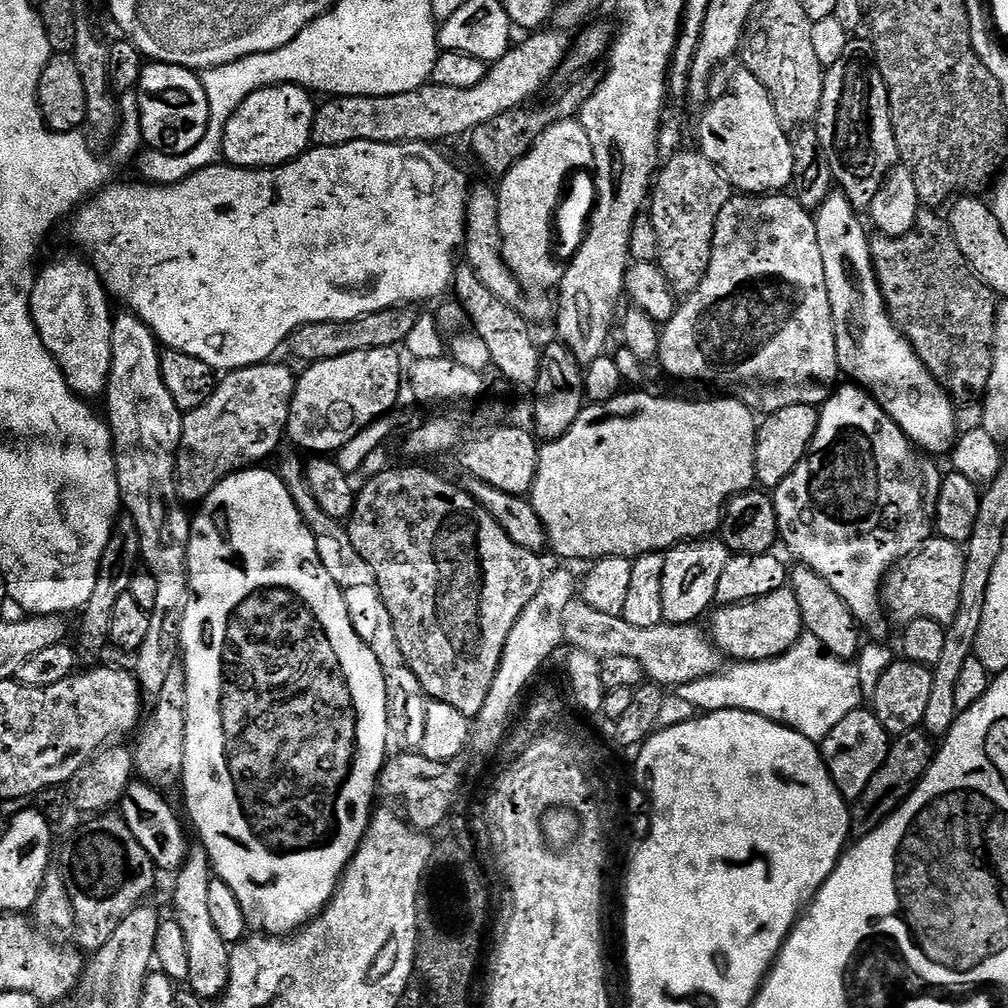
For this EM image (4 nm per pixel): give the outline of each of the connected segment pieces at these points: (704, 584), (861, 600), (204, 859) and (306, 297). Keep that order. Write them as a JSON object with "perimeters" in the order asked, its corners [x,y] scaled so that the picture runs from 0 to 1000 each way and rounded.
{"perimeters":[[[[713,534],[685,536],[663,545],[657,565],[657,609],[660,619],[690,619],[693,611],[710,599],[712,576],[716,574],[716,565],[720,565],[723,551],[718,537]]],[[[841,383],[845,385],[830,384],[825,392],[813,402],[811,426],[808,427],[808,435],[802,443],[802,449],[788,462],[788,466],[781,474],[768,485],[768,495],[770,498],[770,513],[772,514],[772,526],[774,527],[773,535],[776,540],[786,547],[786,552],[797,563],[803,563],[812,573],[817,573],[820,580],[825,582],[831,588],[831,593],[843,601],[847,609],[849,618],[853,620],[858,628],[861,627],[866,636],[876,636],[876,631],[881,627],[882,612],[879,610],[879,604],[875,598],[875,580],[882,567],[889,563],[893,557],[910,548],[914,542],[927,532],[927,521],[929,518],[929,499],[933,489],[933,477],[935,468],[929,465],[930,457],[922,454],[916,447],[910,445],[909,441],[901,436],[893,424],[884,417],[875,407],[874,403],[866,394],[852,383]]],[[[194,835],[188,840],[183,857],[174,866],[175,882],[171,885],[171,897],[175,900],[173,912],[181,919],[181,927],[185,930],[185,942],[188,949],[188,966],[186,979],[199,990],[217,990],[222,987],[222,979],[226,977],[226,949],[228,938],[216,927],[212,914],[208,911],[208,875],[212,872],[210,856],[202,838]]],[[[351,140],[344,141],[335,147],[321,147],[310,145],[302,154],[297,155],[295,159],[289,159],[287,163],[277,167],[233,167],[231,163],[219,161],[210,163],[206,167],[196,169],[192,173],[188,173],[181,181],[176,183],[149,183],[146,181],[134,181],[135,183],[115,183],[116,181],[108,182],[106,185],[99,188],[94,194],[90,195],[86,200],[79,203],[70,215],[71,221],[71,238],[80,246],[82,253],[86,255],[95,271],[99,274],[100,280],[103,281],[103,287],[107,289],[108,295],[112,299],[120,298],[124,302],[126,309],[132,313],[137,313],[139,318],[151,326],[155,332],[156,338],[163,345],[172,345],[181,351],[188,351],[192,355],[196,355],[200,359],[204,359],[204,363],[208,363],[215,370],[225,371],[227,369],[235,369],[238,365],[251,365],[254,361],[265,361],[271,356],[270,353],[277,345],[281,346],[285,342],[286,334],[291,329],[295,329],[300,323],[311,321],[312,319],[327,319],[328,317],[350,317],[351,315],[359,315],[363,312],[371,312],[378,310],[384,306],[392,306],[394,304],[417,304],[420,298],[429,298],[432,294],[437,294],[440,289],[445,289],[448,286],[448,275],[452,273],[454,265],[454,248],[460,244],[460,220],[461,220],[461,200],[463,198],[464,184],[462,185],[461,177],[452,169],[451,165],[436,151],[434,144],[429,141],[422,140],[407,140],[405,142],[384,143],[383,141],[369,140]]]]}

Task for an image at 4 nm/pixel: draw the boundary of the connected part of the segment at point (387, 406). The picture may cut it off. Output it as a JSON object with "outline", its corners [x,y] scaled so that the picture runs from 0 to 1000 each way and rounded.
{"outline":[[[393,345],[351,347],[351,351],[339,351],[339,355],[323,355],[323,359],[307,361],[297,370],[292,395],[288,403],[288,415],[284,426],[285,436],[291,437],[299,449],[332,450],[347,435],[359,431],[372,417],[380,417],[397,400],[397,381],[403,375],[403,361],[397,358]]]}

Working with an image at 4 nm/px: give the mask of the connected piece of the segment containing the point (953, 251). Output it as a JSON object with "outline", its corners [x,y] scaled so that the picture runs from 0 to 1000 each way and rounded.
{"outline":[[[915,208],[909,217],[909,223],[897,234],[874,234],[870,233],[864,239],[865,263],[869,269],[869,275],[873,281],[873,286],[877,289],[877,300],[881,303],[881,310],[885,313],[885,317],[890,325],[896,329],[897,334],[903,338],[906,347],[911,351],[911,355],[921,364],[921,370],[932,380],[933,384],[944,394],[948,399],[968,399],[975,394],[982,379],[982,367],[984,366],[984,336],[986,335],[986,323],[988,322],[988,304],[990,301],[989,291],[983,290],[978,283],[968,275],[967,268],[958,260],[954,248],[950,248],[950,240],[946,240],[944,230],[940,227],[940,219],[936,213],[933,214],[929,208]]]}

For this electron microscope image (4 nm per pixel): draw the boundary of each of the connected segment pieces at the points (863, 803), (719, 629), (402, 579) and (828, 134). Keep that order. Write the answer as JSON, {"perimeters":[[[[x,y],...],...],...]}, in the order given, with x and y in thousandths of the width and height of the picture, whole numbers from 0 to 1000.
{"perimeters":[[[[916,724],[900,726],[888,731],[882,737],[879,756],[875,756],[875,760],[871,760],[871,768],[867,768],[867,772],[863,772],[859,784],[855,784],[855,788],[849,794],[844,795],[844,828],[852,831],[863,827],[871,818],[879,815],[879,812],[883,812],[883,808],[891,805],[898,792],[909,783],[910,778],[919,768],[919,764],[925,758],[926,749],[926,731]]],[[[782,581],[768,585],[751,595],[741,595],[739,599],[711,602],[705,611],[706,638],[719,652],[727,651],[725,654],[730,657],[766,655],[784,645],[794,636],[794,632],[799,630],[796,605],[792,605],[792,595]]],[[[389,464],[386,468],[377,468],[370,476],[361,480],[353,489],[353,501],[348,512],[343,516],[345,533],[351,538],[351,546],[367,558],[367,565],[371,565],[371,573],[375,585],[379,589],[379,597],[383,597],[383,605],[387,605],[387,613],[391,617],[391,625],[395,633],[395,641],[415,677],[419,677],[422,691],[442,696],[442,700],[450,700],[450,704],[458,704],[466,712],[472,711],[482,696],[482,688],[486,688],[486,677],[490,677],[490,669],[494,669],[494,661],[498,657],[498,645],[502,641],[502,633],[506,633],[506,625],[510,625],[510,617],[522,605],[526,593],[534,589],[534,581],[538,581],[542,570],[542,563],[537,553],[526,546],[518,546],[506,534],[502,534],[502,526],[482,510],[482,506],[455,479],[447,480],[439,476],[433,468],[420,468],[417,464]]],[[[853,38],[842,39],[841,53],[817,72],[815,101],[808,126],[815,141],[828,186],[837,191],[846,206],[861,208],[875,181],[890,166],[893,150],[887,137],[879,81],[875,81],[868,59],[862,55],[865,41],[849,39]]]]}

